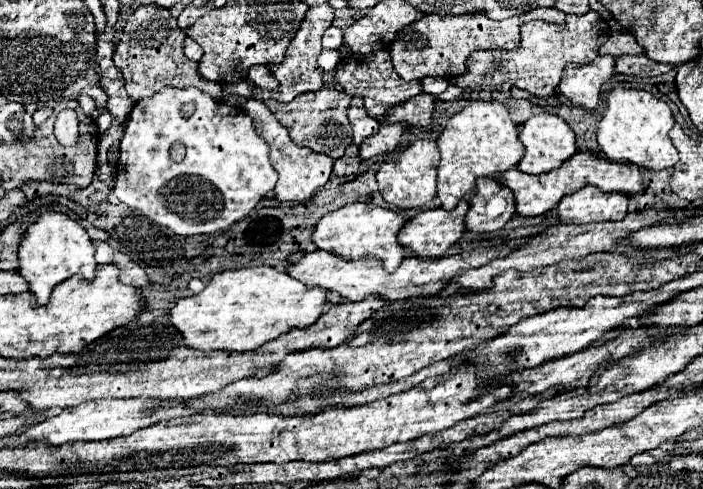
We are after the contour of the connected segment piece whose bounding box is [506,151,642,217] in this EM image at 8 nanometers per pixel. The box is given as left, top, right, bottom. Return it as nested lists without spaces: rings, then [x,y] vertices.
[[[578,151],[576,155],[566,159],[560,167],[556,167],[548,173],[540,173],[540,175],[528,175],[518,169],[506,171],[506,187],[510,187],[514,191],[516,211],[526,217],[534,217],[534,215],[542,215],[542,213],[550,211],[564,195],[574,193],[584,185],[596,185],[598,189],[602,189],[606,193],[616,191],[616,193],[634,195],[642,189],[642,173],[638,167],[634,167],[634,163],[614,163],[614,161],[598,157],[596,153],[590,153],[590,151]]]

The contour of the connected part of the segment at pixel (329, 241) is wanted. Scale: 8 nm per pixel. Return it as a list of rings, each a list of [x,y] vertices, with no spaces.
[[[352,203],[352,205],[344,205],[324,215],[314,229],[312,241],[318,249],[324,249],[328,253],[334,253],[346,259],[376,257],[382,261],[384,269],[392,273],[402,263],[402,259],[406,259],[408,255],[408,249],[398,243],[398,233],[402,231],[404,225],[406,221],[402,219],[402,215],[390,209],[376,207],[372,203]]]

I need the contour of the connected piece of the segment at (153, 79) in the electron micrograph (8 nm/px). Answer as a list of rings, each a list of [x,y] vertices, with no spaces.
[[[156,5],[138,7],[128,17],[122,41],[116,45],[116,51],[114,51],[114,65],[120,69],[120,73],[124,77],[124,85],[126,85],[128,95],[134,101],[140,101],[144,97],[154,95],[156,91],[160,91],[166,85],[174,85],[174,87],[180,87],[180,89],[196,87],[216,101],[228,103],[228,105],[238,107],[238,109],[244,109],[246,107],[244,97],[226,95],[224,87],[220,83],[204,81],[202,77],[198,77],[196,61],[184,57],[184,53],[182,53],[184,39],[186,39],[186,33],[176,25],[176,19],[168,13],[168,9],[162,9],[162,7],[156,7]]]

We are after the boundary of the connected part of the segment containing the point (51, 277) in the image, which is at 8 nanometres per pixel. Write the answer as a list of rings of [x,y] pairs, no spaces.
[[[54,211],[42,213],[42,217],[28,227],[26,237],[18,249],[18,257],[20,257],[18,271],[30,283],[30,291],[36,295],[40,305],[48,303],[48,295],[52,293],[54,285],[58,285],[60,281],[72,275],[94,279],[98,267],[98,263],[94,261],[94,243],[88,237],[86,229],[80,227],[68,215]]]

